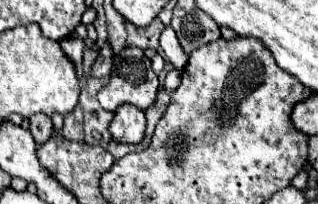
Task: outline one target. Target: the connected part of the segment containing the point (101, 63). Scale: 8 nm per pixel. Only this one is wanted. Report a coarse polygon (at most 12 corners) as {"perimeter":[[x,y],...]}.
{"perimeter":[[104,45],[92,65],[92,77],[110,77],[112,49]]}

